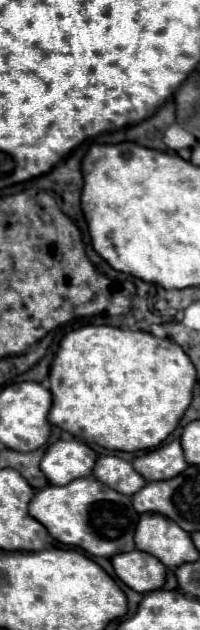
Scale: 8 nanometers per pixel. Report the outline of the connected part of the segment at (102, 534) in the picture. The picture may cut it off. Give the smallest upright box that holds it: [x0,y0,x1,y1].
[29,477,139,557]

